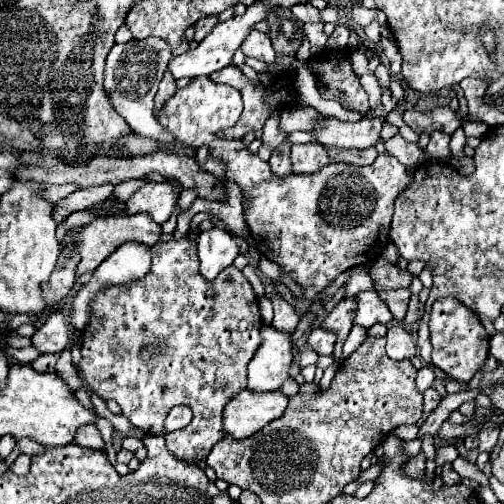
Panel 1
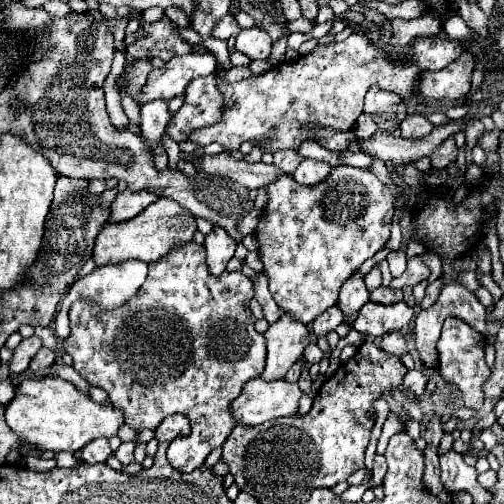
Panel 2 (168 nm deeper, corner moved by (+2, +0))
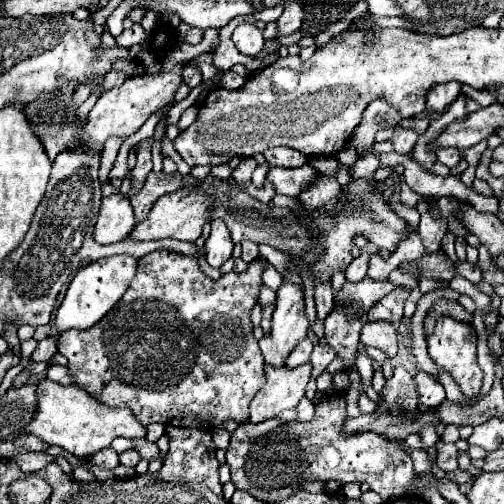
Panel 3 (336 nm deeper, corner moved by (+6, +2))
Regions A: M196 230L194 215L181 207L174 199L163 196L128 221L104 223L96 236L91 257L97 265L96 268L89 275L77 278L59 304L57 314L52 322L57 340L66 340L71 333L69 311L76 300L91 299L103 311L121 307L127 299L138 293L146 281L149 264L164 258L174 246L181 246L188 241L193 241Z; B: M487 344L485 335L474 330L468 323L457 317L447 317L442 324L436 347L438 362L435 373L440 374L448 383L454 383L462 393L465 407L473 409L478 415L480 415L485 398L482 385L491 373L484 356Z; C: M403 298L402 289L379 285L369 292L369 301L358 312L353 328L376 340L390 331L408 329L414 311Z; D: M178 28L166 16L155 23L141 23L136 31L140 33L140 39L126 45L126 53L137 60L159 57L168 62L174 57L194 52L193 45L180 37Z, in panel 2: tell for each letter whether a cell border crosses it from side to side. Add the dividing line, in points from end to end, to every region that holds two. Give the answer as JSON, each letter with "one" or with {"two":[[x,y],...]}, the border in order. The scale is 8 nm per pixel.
{"A":{"two":[[149,263],[140,258],[128,258],[120,262],[97,266]]},"B":"one","C":{"two":[[402,300],[392,304],[369,301]]},"D":"one"}

